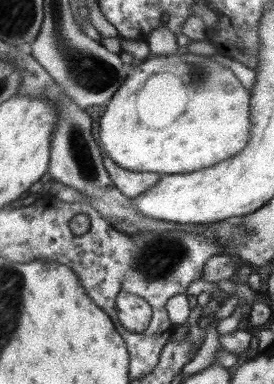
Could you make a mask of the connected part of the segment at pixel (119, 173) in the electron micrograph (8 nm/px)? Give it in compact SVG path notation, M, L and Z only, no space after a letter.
M103 155L103 165L113 181L113 185L126 195L127 197L134 198L141 193L146 192L149 187L157 184L161 174L153 172L134 172L128 169L119 167L109 156Z

